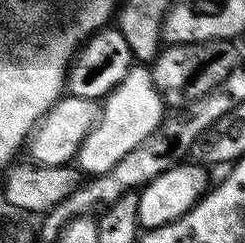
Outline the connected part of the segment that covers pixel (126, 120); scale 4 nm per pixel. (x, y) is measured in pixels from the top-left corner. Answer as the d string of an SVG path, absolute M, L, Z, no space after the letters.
M132 64L127 75L115 89L102 98L99 117L95 121L95 126L85 135L81 143L74 164L80 174L87 177L96 177L121 163L137 143L145 143L153 131L163 122L165 116L165 106L152 81L150 68L146 64Z

